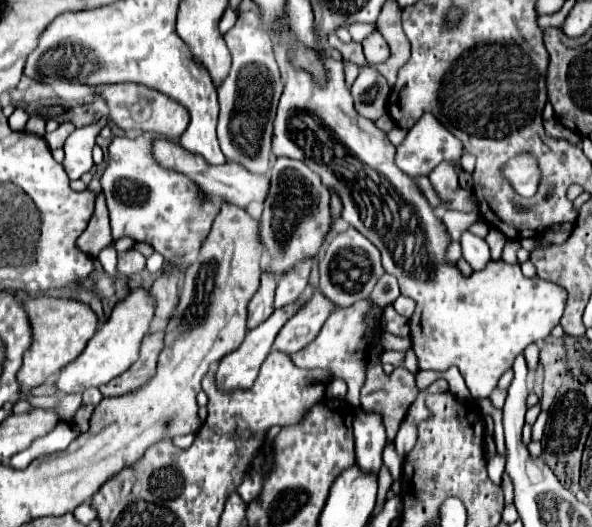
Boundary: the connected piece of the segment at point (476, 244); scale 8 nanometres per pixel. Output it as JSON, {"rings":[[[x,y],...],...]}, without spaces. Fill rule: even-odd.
{"rings":[[[466,231],[462,235],[460,243],[462,243],[462,255],[464,255],[464,259],[474,269],[482,269],[482,267],[486,267],[490,263],[492,257],[490,257],[490,249],[488,249],[488,245],[486,245],[484,239],[480,239],[480,237],[472,235],[470,231]]]}

